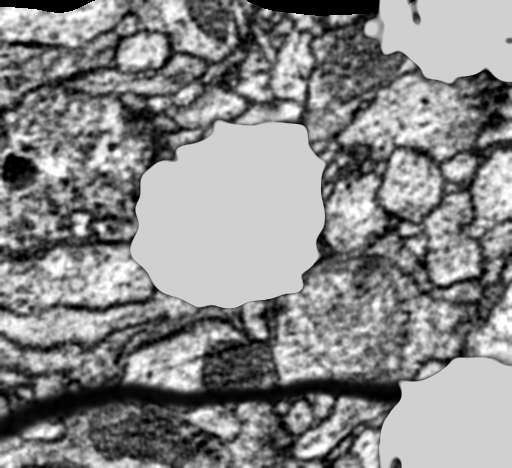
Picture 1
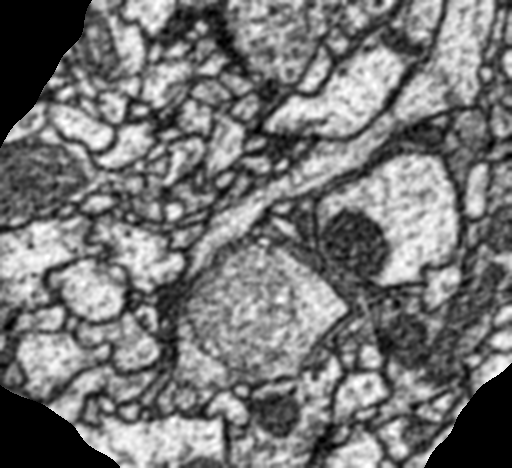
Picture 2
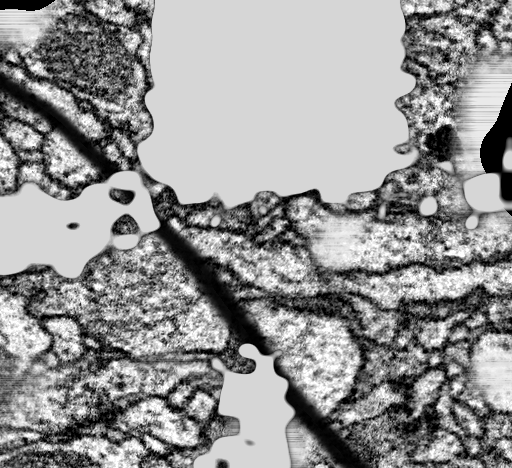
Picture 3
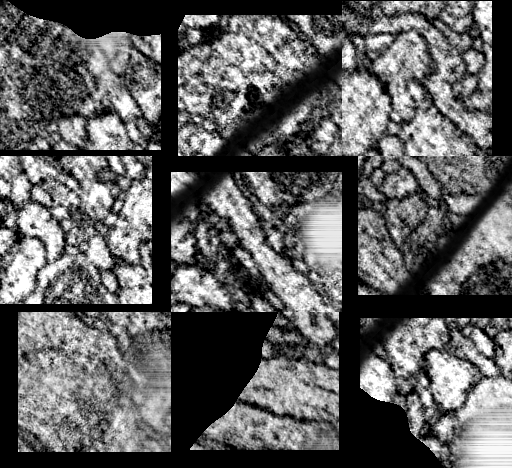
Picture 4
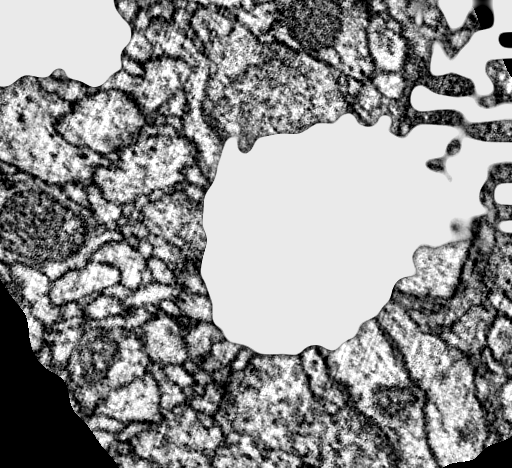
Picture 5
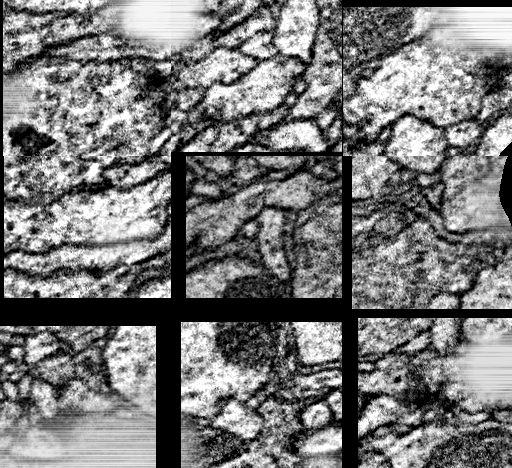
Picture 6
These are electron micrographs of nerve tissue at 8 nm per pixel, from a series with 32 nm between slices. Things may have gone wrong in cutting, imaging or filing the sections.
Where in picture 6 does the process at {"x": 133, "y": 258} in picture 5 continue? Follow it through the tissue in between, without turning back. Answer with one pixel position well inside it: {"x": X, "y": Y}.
{"x": 262, "y": 89}

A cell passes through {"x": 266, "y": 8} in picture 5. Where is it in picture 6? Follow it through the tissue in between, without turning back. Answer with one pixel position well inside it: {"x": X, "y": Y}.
{"x": 446, "y": 322}

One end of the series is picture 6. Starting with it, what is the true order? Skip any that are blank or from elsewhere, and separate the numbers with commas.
6, 1, 3, 2, 4, 5

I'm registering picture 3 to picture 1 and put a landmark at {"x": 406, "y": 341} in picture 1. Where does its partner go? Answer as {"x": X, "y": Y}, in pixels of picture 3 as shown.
{"x": 90, "y": 297}

